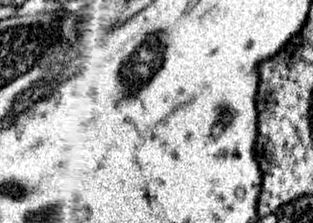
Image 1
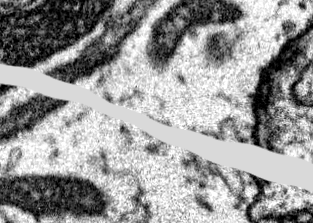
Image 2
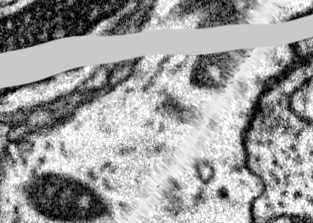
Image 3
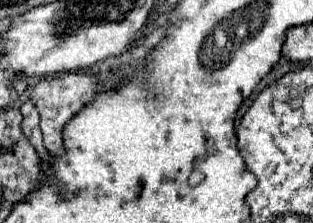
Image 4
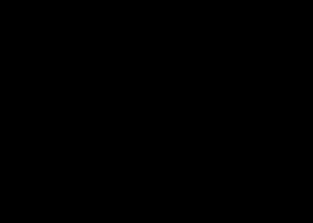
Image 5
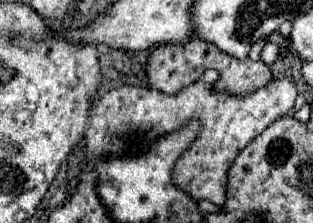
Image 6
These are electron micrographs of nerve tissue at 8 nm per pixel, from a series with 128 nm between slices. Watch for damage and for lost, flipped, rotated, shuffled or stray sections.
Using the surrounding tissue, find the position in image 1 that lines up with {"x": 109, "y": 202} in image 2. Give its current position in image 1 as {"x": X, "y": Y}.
{"x": 112, "y": 188}

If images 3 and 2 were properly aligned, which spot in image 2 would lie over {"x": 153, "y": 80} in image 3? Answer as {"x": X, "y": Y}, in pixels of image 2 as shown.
{"x": 156, "y": 63}

